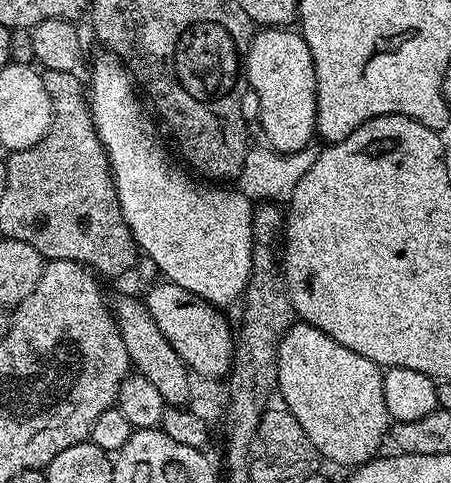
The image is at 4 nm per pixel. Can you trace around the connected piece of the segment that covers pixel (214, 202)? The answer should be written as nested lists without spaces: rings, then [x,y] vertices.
[[[100,52],[97,56],[92,66],[92,75],[86,78],[86,93],[94,128],[108,154],[108,163],[112,165],[112,178],[116,181],[122,216],[134,236],[139,253],[154,263],[167,281],[178,284],[183,290],[196,294],[212,306],[225,308],[231,302],[239,303],[248,286],[252,263],[253,203],[239,189],[223,190],[220,187],[223,185],[205,184],[193,177],[187,169],[179,170],[172,163],[167,148],[156,135],[157,123],[148,119],[149,111],[145,103],[136,99],[138,90],[133,79],[113,54]]]

